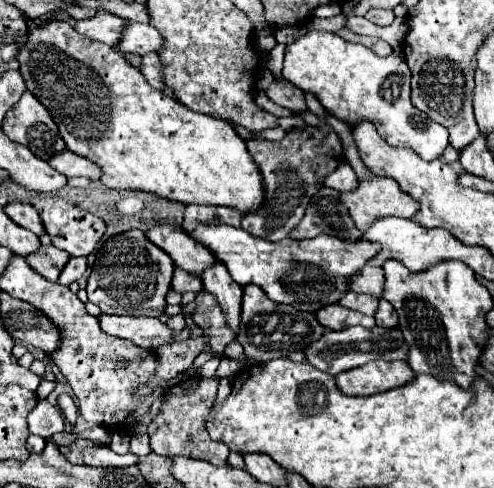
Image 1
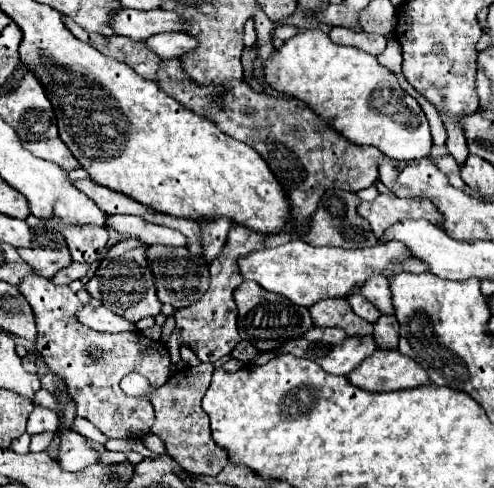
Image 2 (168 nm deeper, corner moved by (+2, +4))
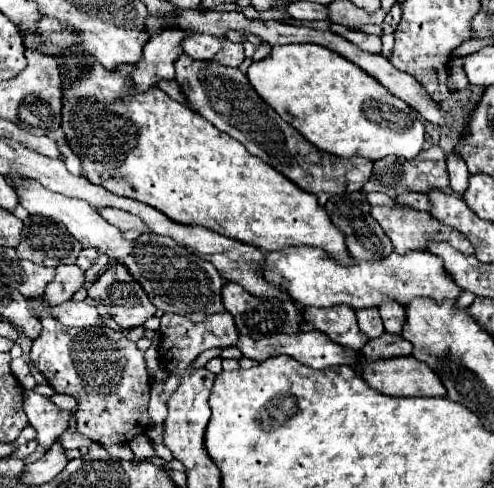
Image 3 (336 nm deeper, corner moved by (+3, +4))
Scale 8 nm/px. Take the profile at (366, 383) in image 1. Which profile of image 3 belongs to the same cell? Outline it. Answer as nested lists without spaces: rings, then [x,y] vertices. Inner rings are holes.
[[[414,356],[368,362],[362,370],[362,378],[386,396],[446,396],[440,378]]]

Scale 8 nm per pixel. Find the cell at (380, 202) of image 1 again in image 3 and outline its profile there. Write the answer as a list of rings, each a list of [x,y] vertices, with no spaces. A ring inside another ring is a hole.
[[[374,206],[372,208],[372,218],[376,222],[380,222],[380,226],[384,228],[384,232],[390,236],[394,248],[398,254],[406,254],[412,250],[426,250],[426,244],[432,242],[448,242],[450,246],[454,246],[456,250],[460,250],[462,254],[474,254],[474,246],[464,238],[464,234],[458,234],[458,230],[442,226],[434,216],[430,216],[428,212],[420,212],[414,208],[386,208],[386,206]]]

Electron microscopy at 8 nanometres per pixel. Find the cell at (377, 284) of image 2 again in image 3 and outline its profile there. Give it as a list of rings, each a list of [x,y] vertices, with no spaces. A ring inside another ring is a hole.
[[[386,302],[380,306],[380,316],[384,320],[384,328],[390,334],[402,334],[402,328],[406,324],[406,310],[398,306],[396,302]]]

